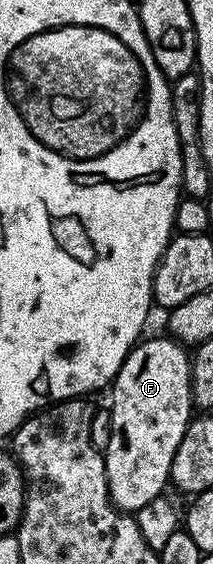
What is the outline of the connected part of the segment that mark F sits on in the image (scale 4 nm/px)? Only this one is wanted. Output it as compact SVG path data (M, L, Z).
M143 338L130 350L112 384L114 404L108 407L110 440L104 458L110 500L119 511L136 513L165 492L176 445L192 418L191 356L177 339L165 338Z

